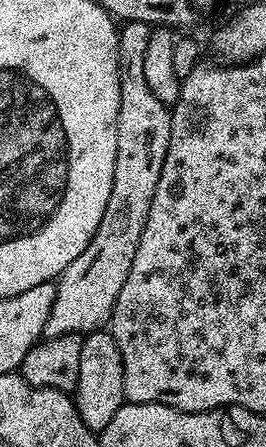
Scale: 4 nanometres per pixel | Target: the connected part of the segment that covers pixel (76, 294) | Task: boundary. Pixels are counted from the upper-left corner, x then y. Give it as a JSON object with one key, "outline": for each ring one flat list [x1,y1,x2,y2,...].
{"outline":[[142,21,124,23,119,28,120,112,118,113,118,153,114,161,114,185,110,189,110,201,106,201,106,213,102,213,102,221,98,221,98,229,94,237,86,245,86,249,82,249,82,253,74,257,72,264,66,268,56,283,56,300,50,317,46,317,44,322,43,338,45,339,63,335,83,336,89,331,101,330,111,320,112,310,118,301,118,293,122,293,122,285,126,285,126,277,130,273,130,265,134,261,138,241,142,237,142,229,148,220,150,201,154,201,154,189,162,173,162,161,166,161,166,149,170,145,172,113,169,104,158,101,158,97,150,93,150,85,146,85,146,77,142,74,142,61,146,61,146,45,150,42,152,30,149,24]]}

